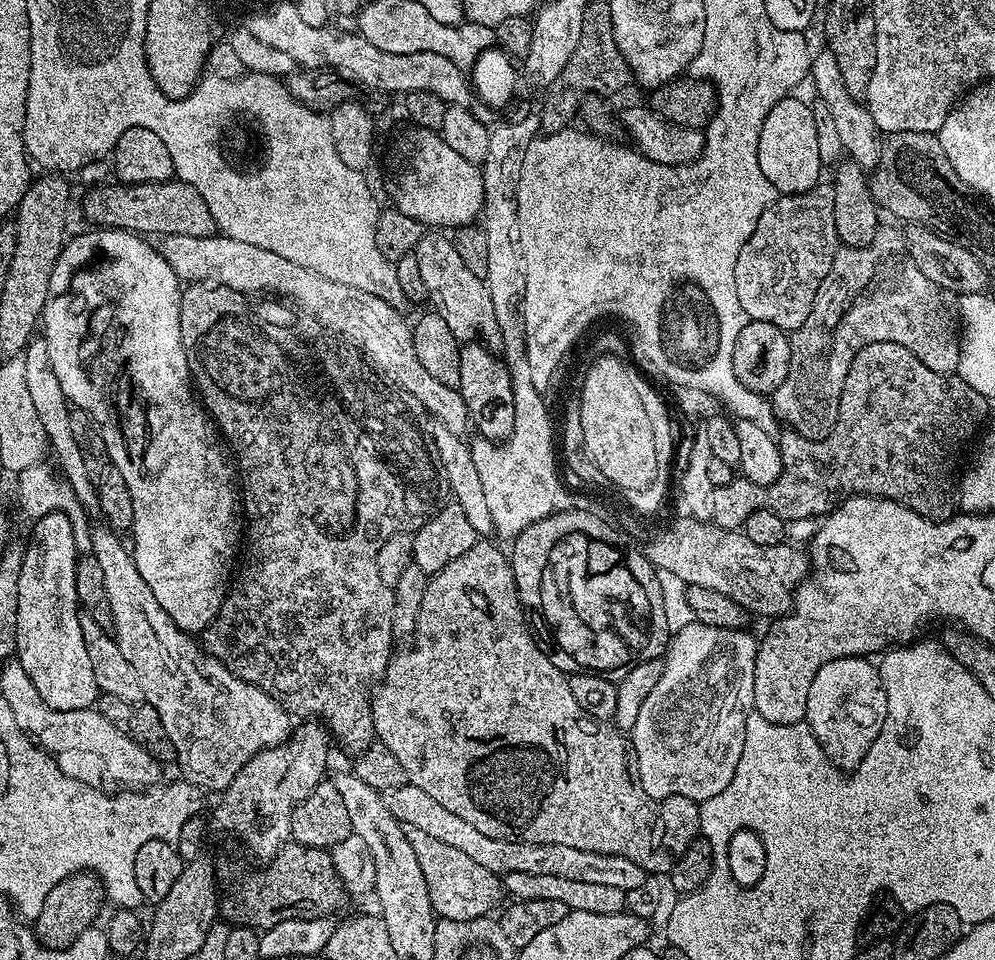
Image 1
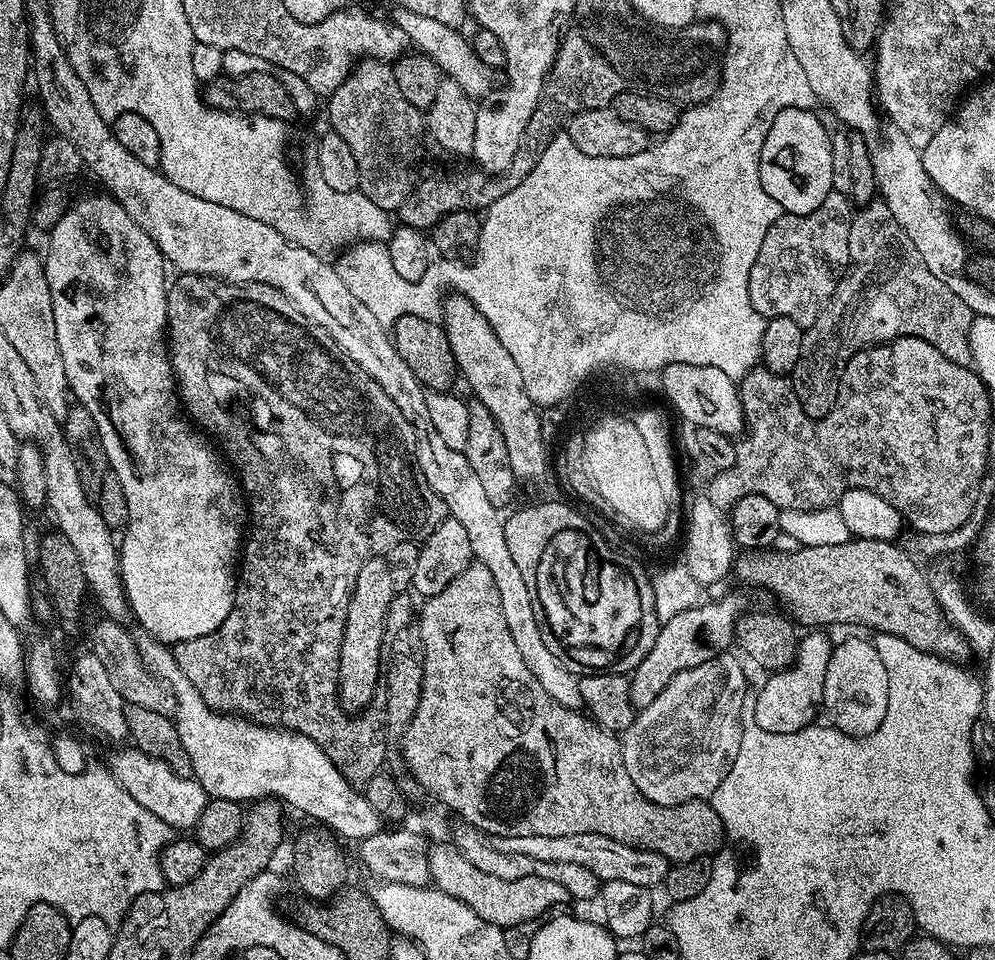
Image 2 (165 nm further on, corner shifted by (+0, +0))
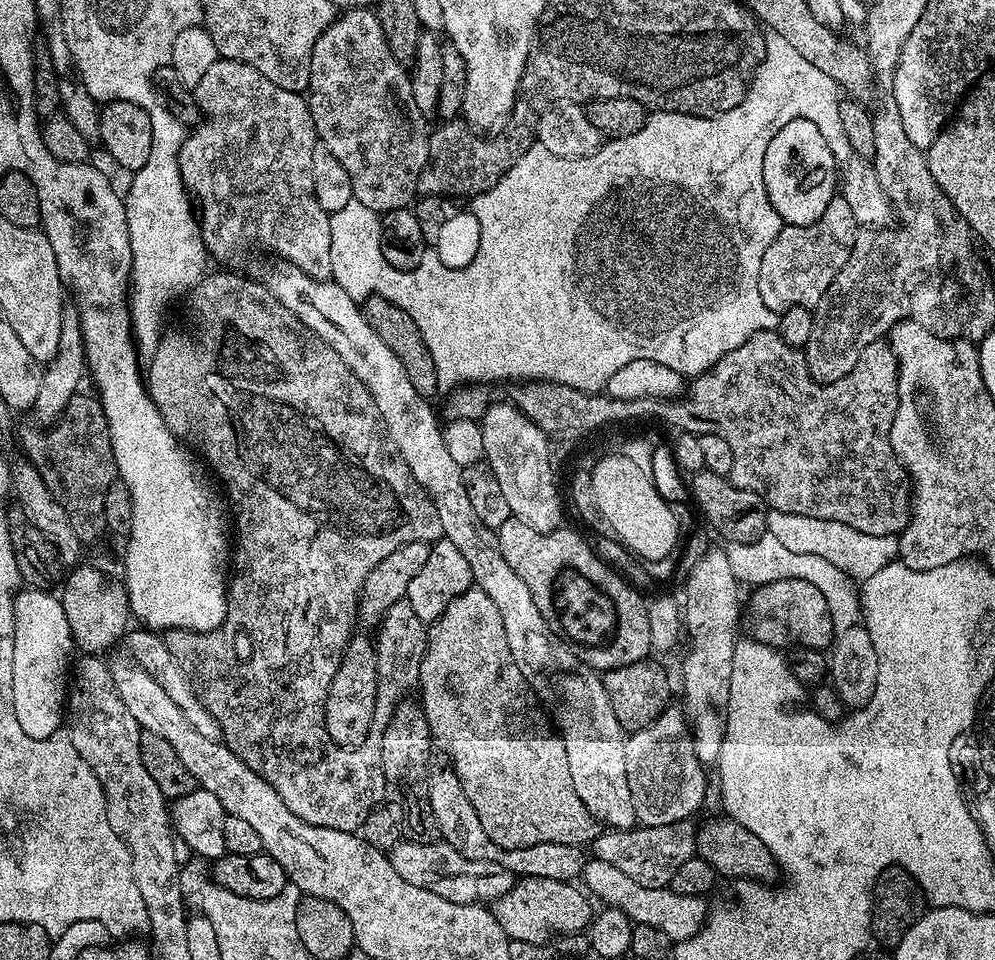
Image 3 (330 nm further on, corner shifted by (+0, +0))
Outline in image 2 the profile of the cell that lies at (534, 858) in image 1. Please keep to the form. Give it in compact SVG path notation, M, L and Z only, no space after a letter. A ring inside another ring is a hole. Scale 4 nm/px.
M597 832L590 834L561 834L558 838L546 838L542 834L534 834L526 838L517 836L491 837L492 848L502 850L502 854L526 854L526 858L538 858L538 862L574 862L578 866L586 866L599 880L621 880L635 882L649 890L663 885L670 862L657 852L642 850L634 846L626 846L622 842L614 842L614 838L606 838Z

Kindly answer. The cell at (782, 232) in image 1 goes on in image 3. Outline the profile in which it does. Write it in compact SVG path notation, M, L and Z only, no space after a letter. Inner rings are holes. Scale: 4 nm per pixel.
M841 194L833 195L822 218L813 224L784 224L778 238L774 238L774 242L766 246L766 254L762 254L762 270L758 270L758 294L762 294L762 302L777 314L790 310L790 306L815 309L830 282L834 282L842 266L846 266L854 250L857 231L854 213Z

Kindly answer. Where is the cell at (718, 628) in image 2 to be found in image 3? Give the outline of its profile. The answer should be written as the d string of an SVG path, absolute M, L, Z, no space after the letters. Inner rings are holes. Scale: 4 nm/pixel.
M786 578L755 589L752 601L746 604L746 624L752 627L751 639L768 644L777 650L789 650L797 644L800 650L831 649L836 632L830 620L830 609L825 595L802 578Z

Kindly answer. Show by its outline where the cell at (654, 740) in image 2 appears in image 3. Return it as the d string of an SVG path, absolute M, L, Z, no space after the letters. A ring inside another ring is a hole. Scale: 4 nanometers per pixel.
M669 706L650 726L631 733L627 737L626 778L630 782L630 794L634 798L636 819L645 828L650 826L670 826L679 820L692 820L695 812L704 804L708 792L708 780L704 777L705 765L696 756L690 725L680 706Z

